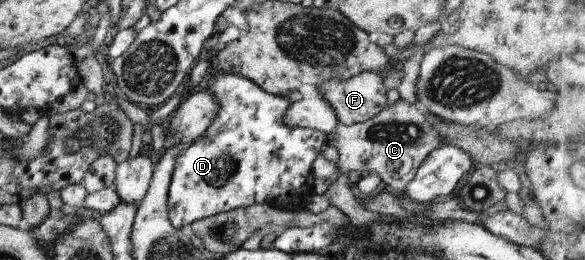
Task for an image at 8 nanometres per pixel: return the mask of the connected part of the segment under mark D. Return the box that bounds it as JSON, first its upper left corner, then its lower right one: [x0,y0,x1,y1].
[168,66,330,228]

